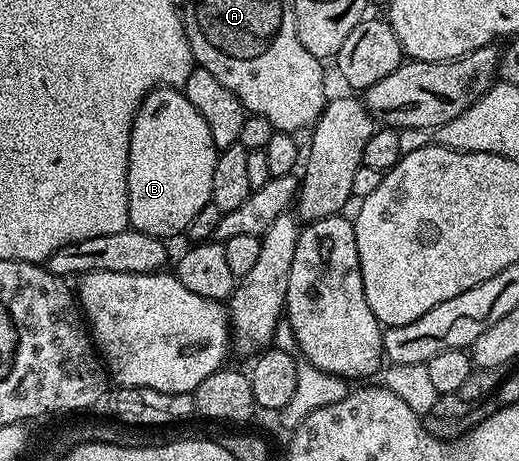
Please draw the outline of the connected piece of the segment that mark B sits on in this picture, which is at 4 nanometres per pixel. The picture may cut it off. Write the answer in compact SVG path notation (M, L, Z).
M160 86L157 90L150 90L139 105L129 136L127 221L130 229L164 240L171 240L174 234L182 235L195 212L211 201L213 164L217 164L217 148L213 144L213 136L209 136L209 124L205 124L201 114L193 108L193 104L189 104L182 89Z

